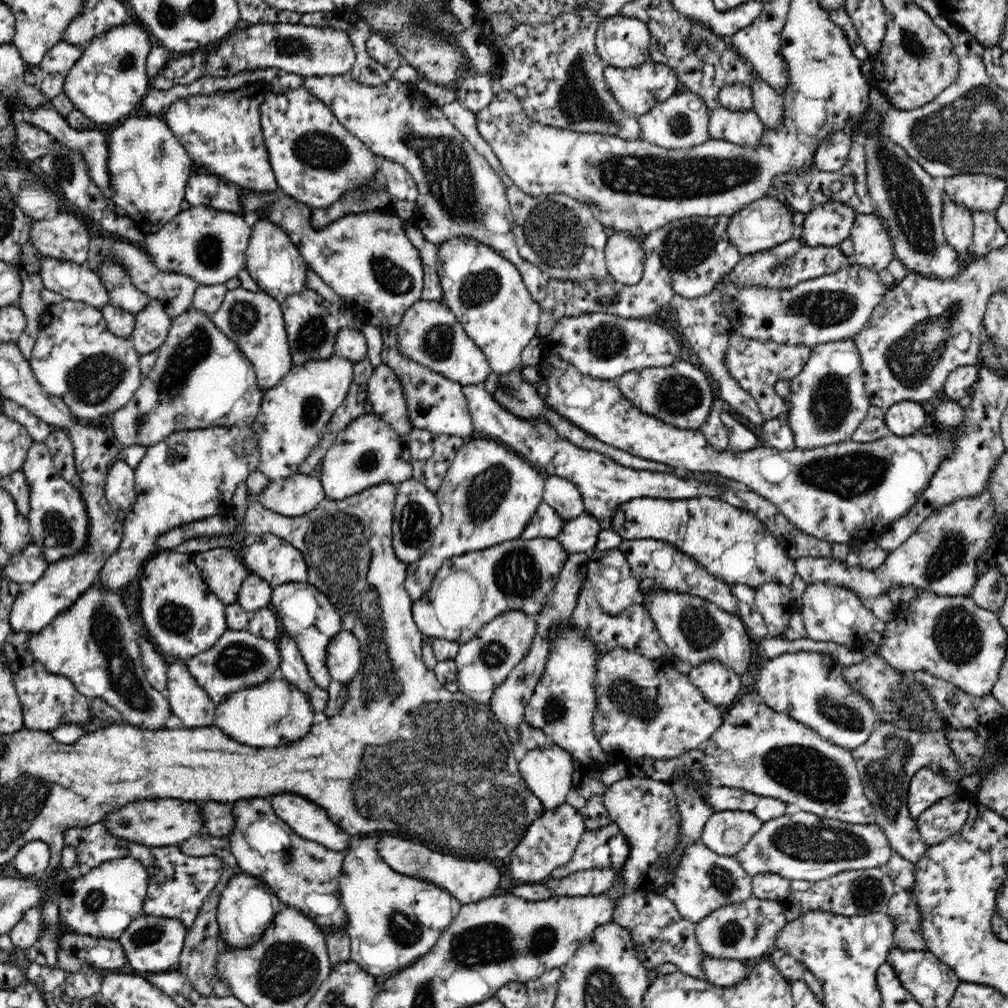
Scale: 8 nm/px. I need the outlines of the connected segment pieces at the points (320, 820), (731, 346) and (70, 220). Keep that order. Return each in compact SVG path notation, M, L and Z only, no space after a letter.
M280 793L268 799L274 812L294 833L306 840L317 842L329 850L348 852L350 837L318 804L292 793Z
M732 330L728 338L728 346L724 352L722 363L726 365L728 375L749 392L759 404L761 414L767 419L786 415L787 409L784 401L774 392L774 382L778 379L793 379L808 362L810 348L803 344L778 344L777 342L760 342L742 336L739 332Z
M68 213L34 221L29 235L29 242L43 256L81 265L87 264L90 240L85 226Z

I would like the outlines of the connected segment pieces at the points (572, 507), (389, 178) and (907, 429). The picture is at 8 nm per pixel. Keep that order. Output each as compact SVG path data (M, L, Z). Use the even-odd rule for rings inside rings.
M547 476L543 502L548 503L564 522L585 512L577 486L568 479Z
M389 159L382 160L379 172L386 183L387 191L394 200L415 202L418 196L416 183L400 164Z
M898 402L884 412L884 425L890 434L901 437L917 434L925 420L924 408L919 402Z

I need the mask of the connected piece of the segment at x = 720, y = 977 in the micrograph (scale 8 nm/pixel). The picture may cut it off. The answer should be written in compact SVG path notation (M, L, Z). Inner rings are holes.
M704 957L702 968L705 978L717 987L731 987L745 981L751 972L750 964L734 959Z

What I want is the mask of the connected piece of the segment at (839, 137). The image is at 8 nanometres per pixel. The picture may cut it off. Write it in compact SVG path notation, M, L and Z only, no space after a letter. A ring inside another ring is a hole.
M831 131L818 146L814 146L813 165L823 172L838 172L846 166L852 148L851 137L843 131Z

